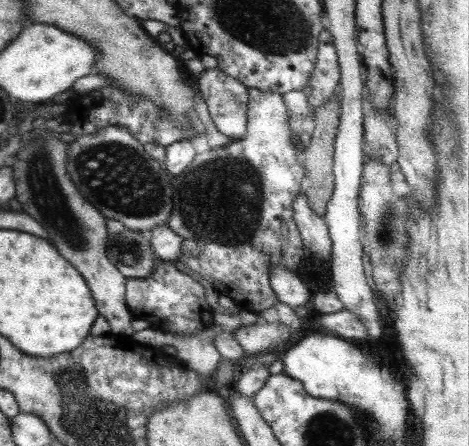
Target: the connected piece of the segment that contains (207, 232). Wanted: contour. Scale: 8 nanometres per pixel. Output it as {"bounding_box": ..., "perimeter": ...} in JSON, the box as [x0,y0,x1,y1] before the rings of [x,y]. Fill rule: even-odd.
{"bounding_box":[166,88,305,313],"perimeter":[[[247,88],[247,124],[246,133],[240,140],[229,141],[225,146],[210,148],[201,153],[195,154],[192,161],[182,170],[182,173],[178,174],[178,177],[174,177],[174,183],[172,183],[171,193],[171,212],[167,217],[166,225],[179,235],[182,239],[194,239],[198,244],[200,251],[197,257],[185,256],[179,253],[177,260],[184,265],[184,267],[192,270],[202,277],[220,296],[226,296],[230,298],[240,311],[251,311],[259,313],[263,309],[269,308],[274,305],[276,297],[274,292],[270,288],[270,269],[274,267],[282,267],[282,269],[288,269],[288,271],[294,272],[302,255],[304,253],[303,243],[300,239],[297,225],[292,217],[293,199],[300,193],[300,179],[305,174],[305,171],[298,161],[296,160],[296,149],[292,145],[290,138],[292,136],[289,126],[289,112],[286,109],[284,100],[279,93],[271,91],[259,90],[256,88]]]}

